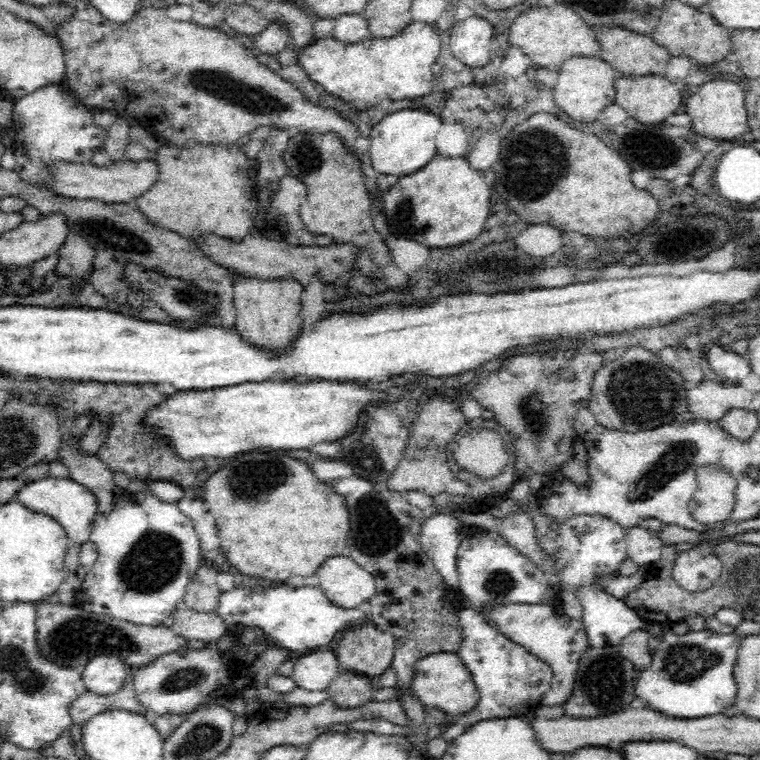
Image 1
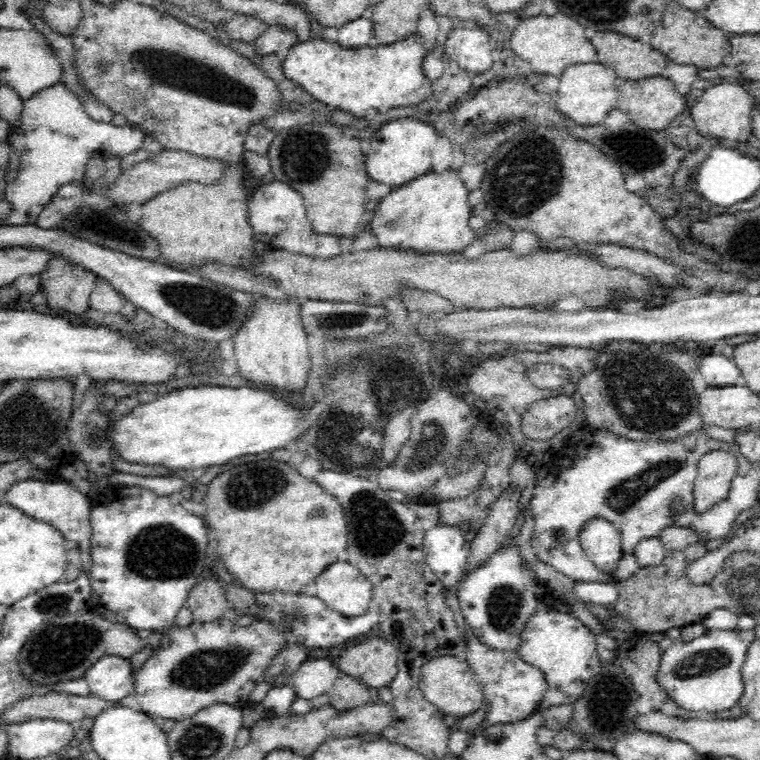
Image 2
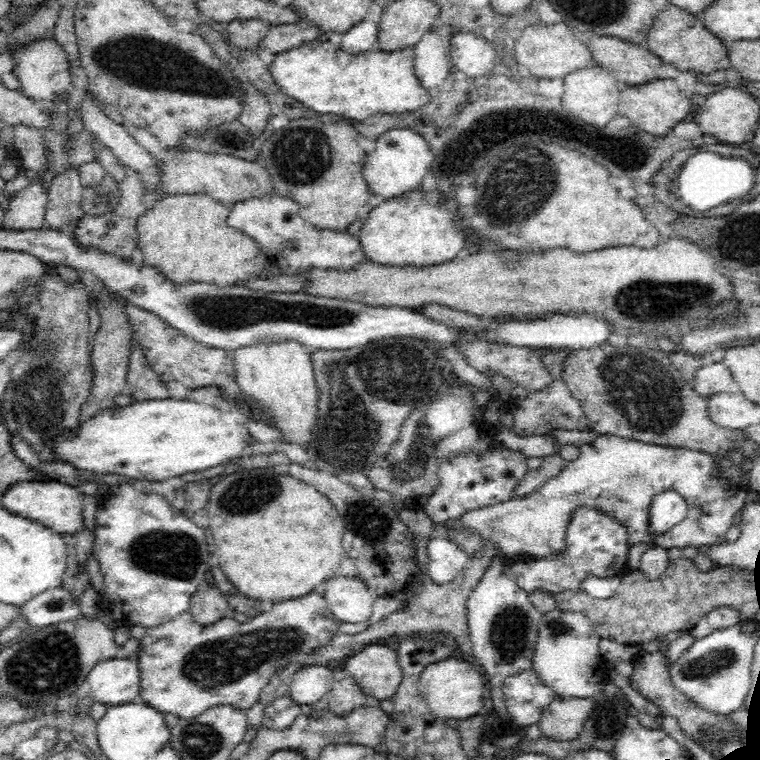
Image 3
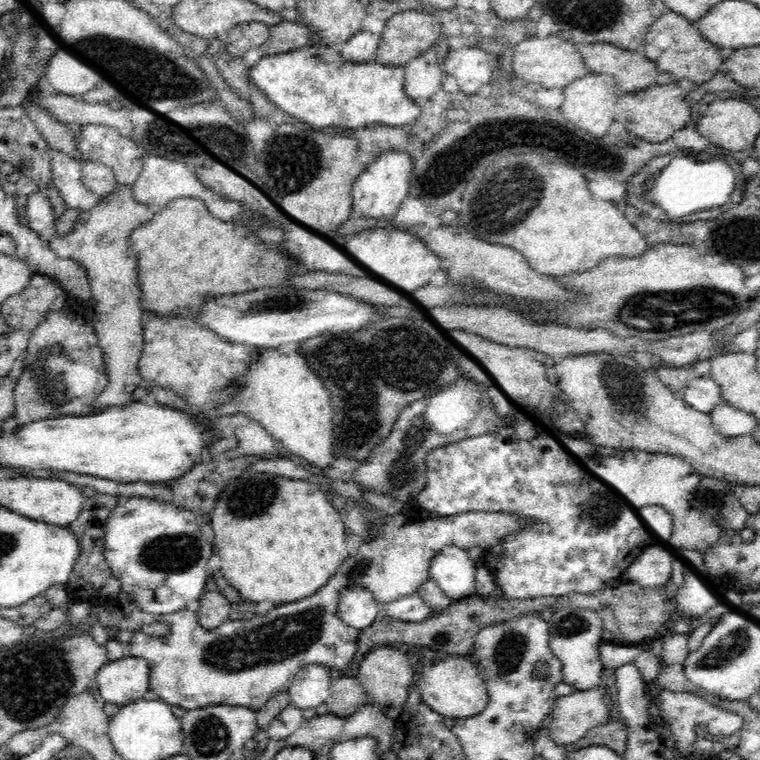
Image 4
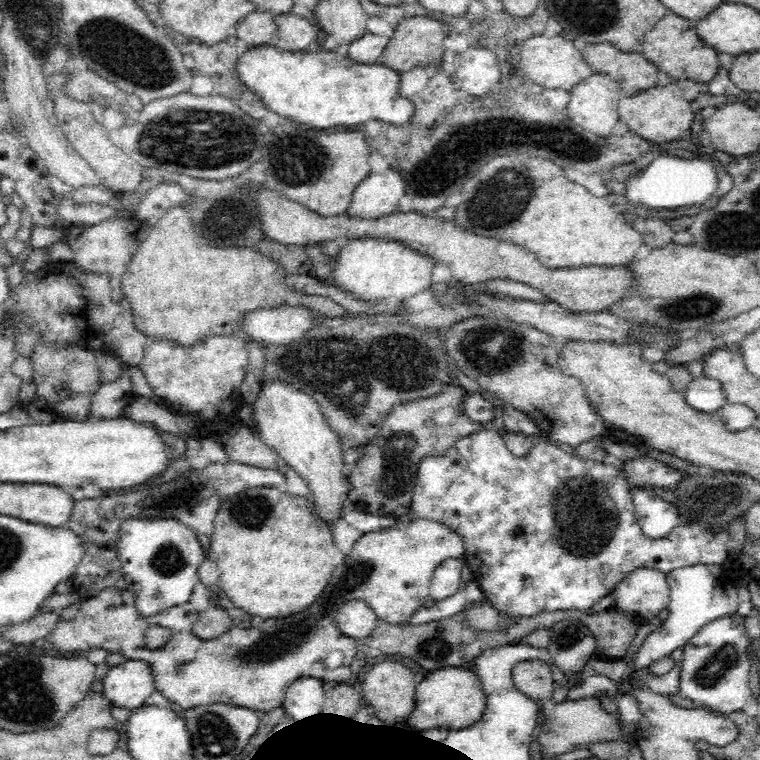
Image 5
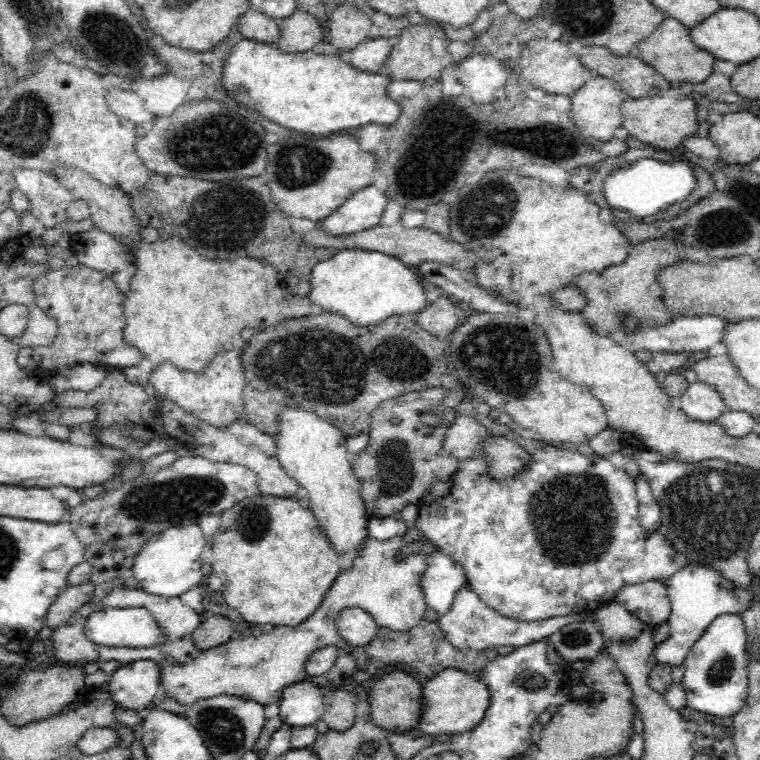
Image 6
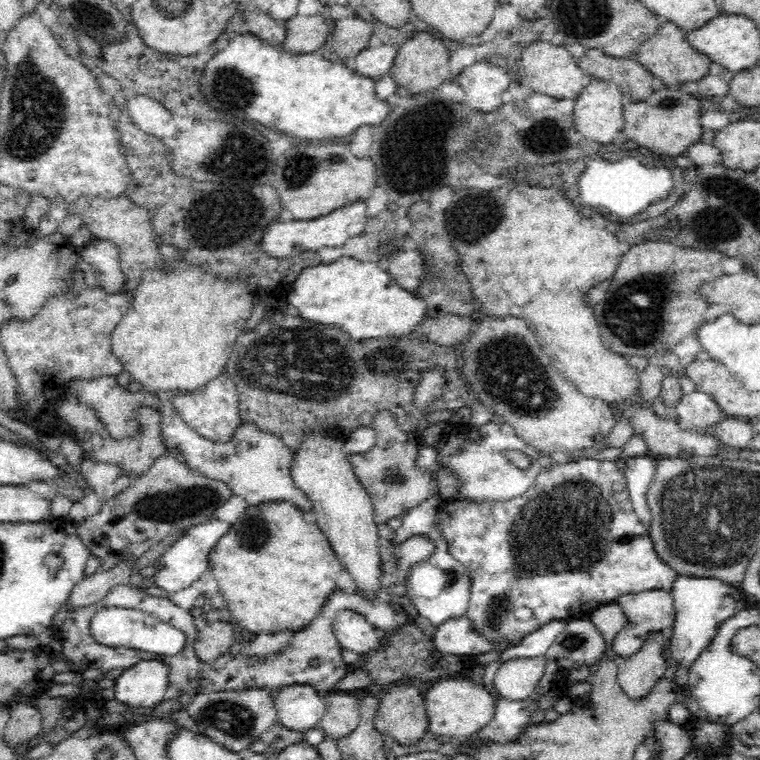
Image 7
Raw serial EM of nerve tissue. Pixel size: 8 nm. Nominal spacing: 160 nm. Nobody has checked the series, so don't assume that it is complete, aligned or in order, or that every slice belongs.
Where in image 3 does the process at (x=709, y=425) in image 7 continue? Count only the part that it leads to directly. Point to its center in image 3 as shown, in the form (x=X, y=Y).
(x=716, y=378)

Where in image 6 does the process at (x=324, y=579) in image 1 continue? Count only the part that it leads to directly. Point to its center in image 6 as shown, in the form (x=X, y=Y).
(x=357, y=628)

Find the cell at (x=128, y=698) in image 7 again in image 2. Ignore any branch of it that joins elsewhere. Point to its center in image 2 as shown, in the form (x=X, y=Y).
(x=112, y=679)

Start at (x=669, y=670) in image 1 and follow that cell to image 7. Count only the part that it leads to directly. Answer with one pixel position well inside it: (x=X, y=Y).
(x=730, y=687)

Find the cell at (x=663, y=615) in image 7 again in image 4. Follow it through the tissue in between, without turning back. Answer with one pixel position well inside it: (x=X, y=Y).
(x=653, y=568)

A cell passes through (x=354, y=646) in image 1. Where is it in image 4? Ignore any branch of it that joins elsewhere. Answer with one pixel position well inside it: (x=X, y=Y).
(x=387, y=675)

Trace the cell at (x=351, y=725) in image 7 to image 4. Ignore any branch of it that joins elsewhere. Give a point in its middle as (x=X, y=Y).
(x=347, y=696)

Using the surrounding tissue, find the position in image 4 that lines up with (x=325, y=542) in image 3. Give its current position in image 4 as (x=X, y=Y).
(x=329, y=537)

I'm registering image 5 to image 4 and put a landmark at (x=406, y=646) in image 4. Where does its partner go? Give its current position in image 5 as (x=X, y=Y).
(x=403, y=650)

